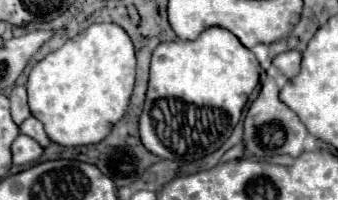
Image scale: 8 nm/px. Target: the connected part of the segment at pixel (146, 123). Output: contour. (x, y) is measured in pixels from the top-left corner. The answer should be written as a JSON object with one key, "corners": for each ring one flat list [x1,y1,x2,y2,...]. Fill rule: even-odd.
{"corners":[[209,27,209,29,205,29,197,39,193,39,193,41,169,41,169,43,161,43,161,45,153,51,151,75,149,75,149,89,147,89,147,99,145,99,145,107,143,107,141,121,139,121,139,133,141,133,143,145,145,145,153,155,157,155,157,157,161,157,161,159,177,159,177,161,195,161,195,159,201,159,201,157,211,155,213,151,217,151,217,149,229,139,233,127,239,123,241,113,243,113,243,107,245,107,249,95,253,93,253,89,255,89,257,83,259,83,259,70,261,70,261,67,269,67,272,60,282,52,288,50,299,51,299,49,293,49,293,45,297,45,297,39,293,37,293,31,295,31,295,27,293,27,285,37,281,37,279,41,275,41,275,43,259,43,259,45,255,45,253,49,243,47,241,41,239,41,233,33,229,33,227,29,223,29,223,27]]}

